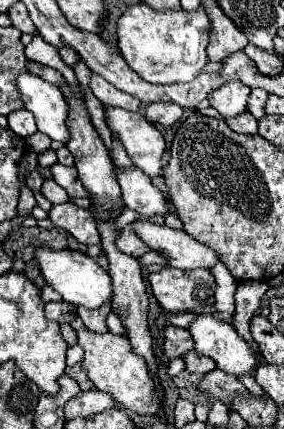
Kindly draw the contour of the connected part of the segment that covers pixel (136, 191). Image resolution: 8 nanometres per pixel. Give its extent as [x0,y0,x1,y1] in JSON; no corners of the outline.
[115,167,169,219]

